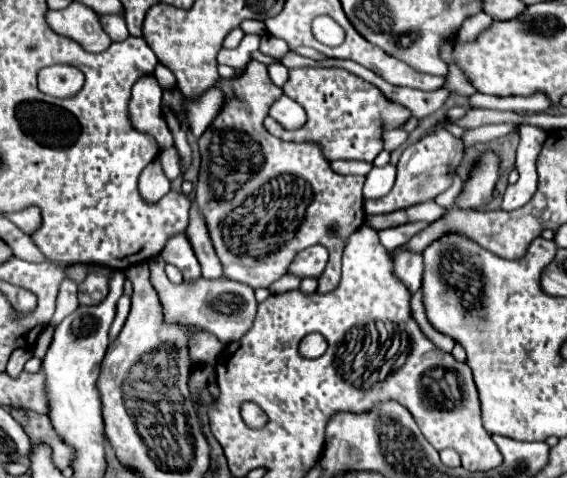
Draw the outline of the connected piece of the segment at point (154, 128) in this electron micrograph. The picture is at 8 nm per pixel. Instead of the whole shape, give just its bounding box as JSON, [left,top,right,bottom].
[129,75,173,149]

